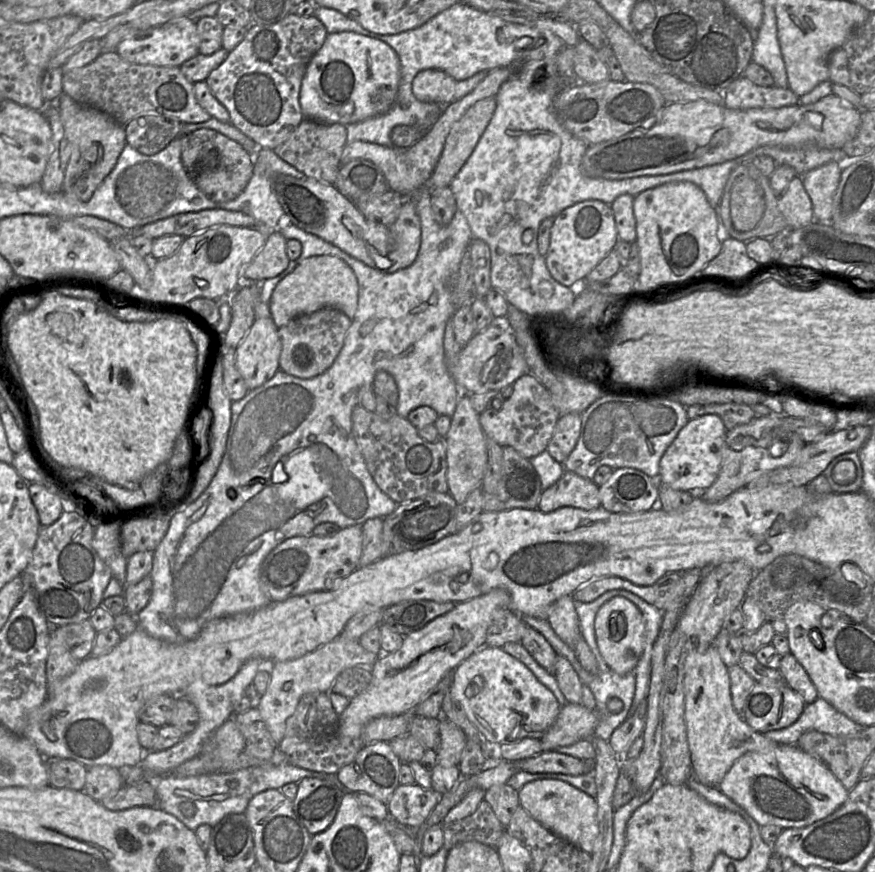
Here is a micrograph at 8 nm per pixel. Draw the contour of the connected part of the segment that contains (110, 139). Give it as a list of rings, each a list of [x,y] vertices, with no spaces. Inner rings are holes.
[[[65,94],[57,100],[57,108],[69,152],[62,192],[73,199],[88,202],[95,190],[114,169],[121,152],[127,145],[125,125],[117,123],[95,108],[77,103]]]

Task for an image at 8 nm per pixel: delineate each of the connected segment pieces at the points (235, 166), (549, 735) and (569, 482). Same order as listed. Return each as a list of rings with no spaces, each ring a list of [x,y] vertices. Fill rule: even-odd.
[[[198,129],[182,137],[181,159],[187,175],[215,202],[234,200],[245,190],[253,174],[253,155],[239,143],[212,129]]]
[[[565,703],[544,736],[540,739],[543,752],[554,751],[594,736],[598,715],[583,704]]]
[[[565,471],[556,483],[542,492],[537,509],[549,513],[565,506],[583,510],[599,507],[599,486],[593,480]]]

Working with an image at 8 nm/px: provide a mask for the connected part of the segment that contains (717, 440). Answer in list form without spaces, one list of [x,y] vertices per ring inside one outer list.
[[[715,414],[690,419],[664,452],[659,463],[659,483],[675,490],[698,492],[716,480],[722,463],[722,446],[727,429]]]

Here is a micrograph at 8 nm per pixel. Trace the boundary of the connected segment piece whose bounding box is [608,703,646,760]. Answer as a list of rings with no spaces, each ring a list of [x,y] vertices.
[[[641,703],[618,728],[616,728],[609,739],[609,746],[617,757],[624,759],[625,753],[630,745],[642,737],[646,722],[646,703]]]

